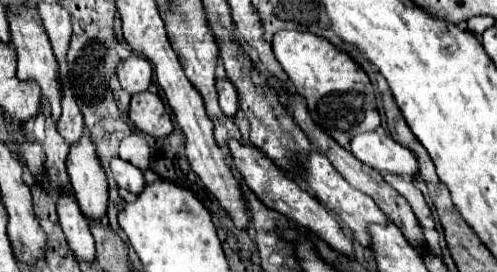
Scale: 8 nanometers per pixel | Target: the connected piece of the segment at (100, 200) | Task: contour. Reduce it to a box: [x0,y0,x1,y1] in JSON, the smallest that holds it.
[66,137,108,223]

